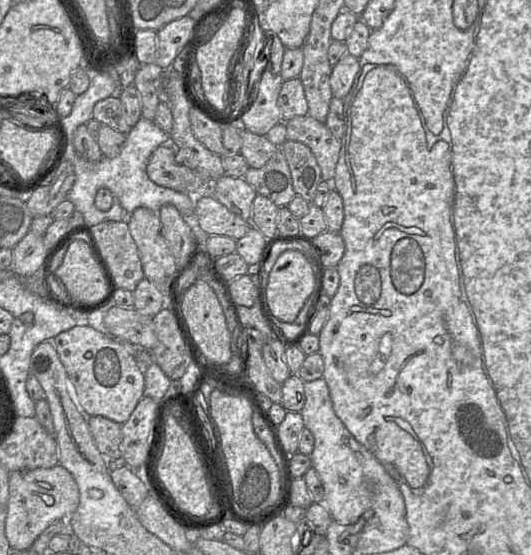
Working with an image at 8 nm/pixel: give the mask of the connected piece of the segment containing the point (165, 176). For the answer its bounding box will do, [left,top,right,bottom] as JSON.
[146,144,200,193]

